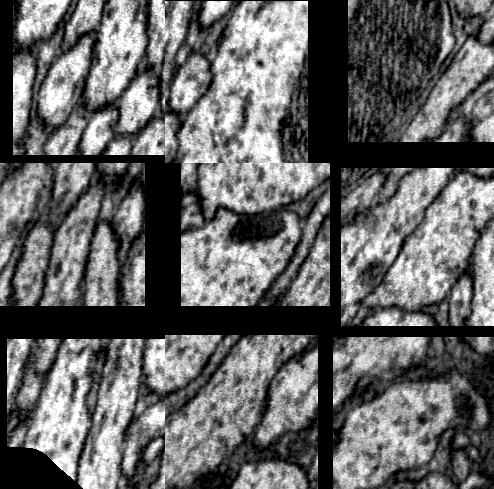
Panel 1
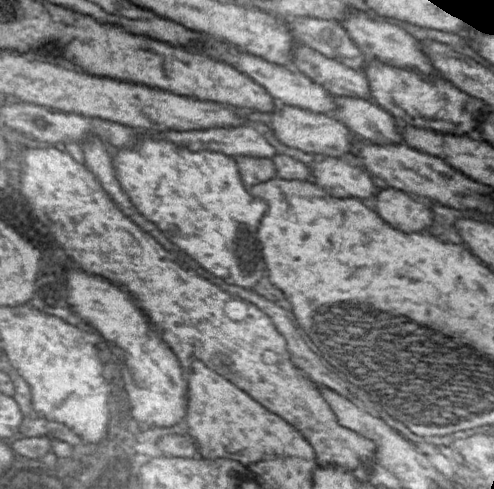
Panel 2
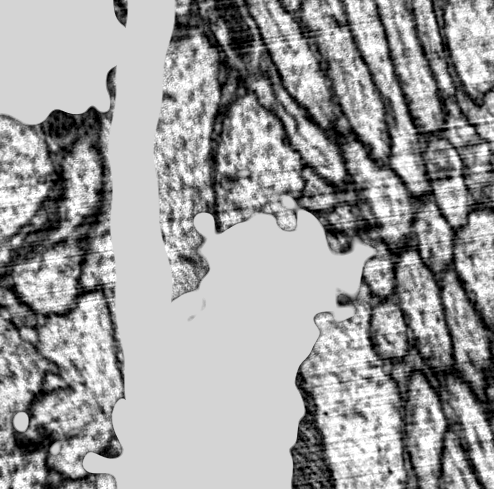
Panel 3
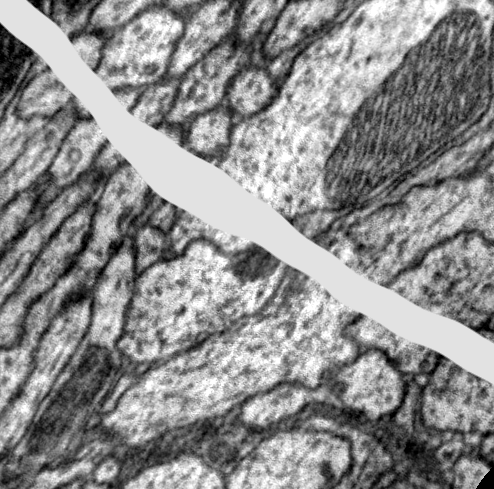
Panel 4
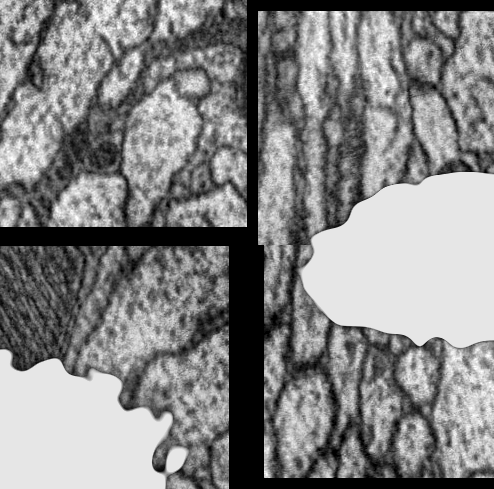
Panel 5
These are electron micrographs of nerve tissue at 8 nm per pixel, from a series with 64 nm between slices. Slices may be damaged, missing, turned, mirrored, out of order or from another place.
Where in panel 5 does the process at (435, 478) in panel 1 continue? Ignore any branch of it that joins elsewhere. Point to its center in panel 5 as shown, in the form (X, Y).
(228, 166)

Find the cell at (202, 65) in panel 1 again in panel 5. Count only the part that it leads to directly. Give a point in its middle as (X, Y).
(417, 369)

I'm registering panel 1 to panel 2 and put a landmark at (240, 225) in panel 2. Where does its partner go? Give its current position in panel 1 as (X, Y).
(243, 233)

